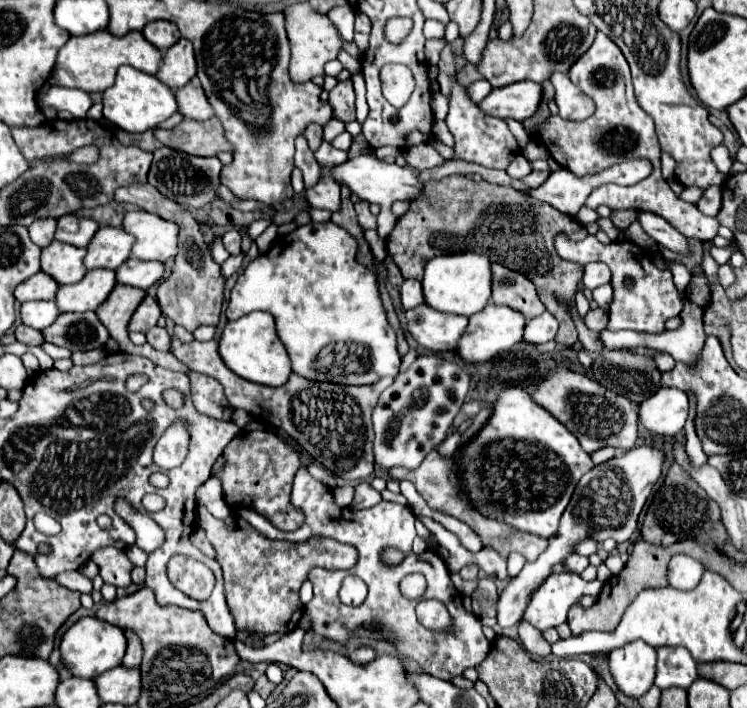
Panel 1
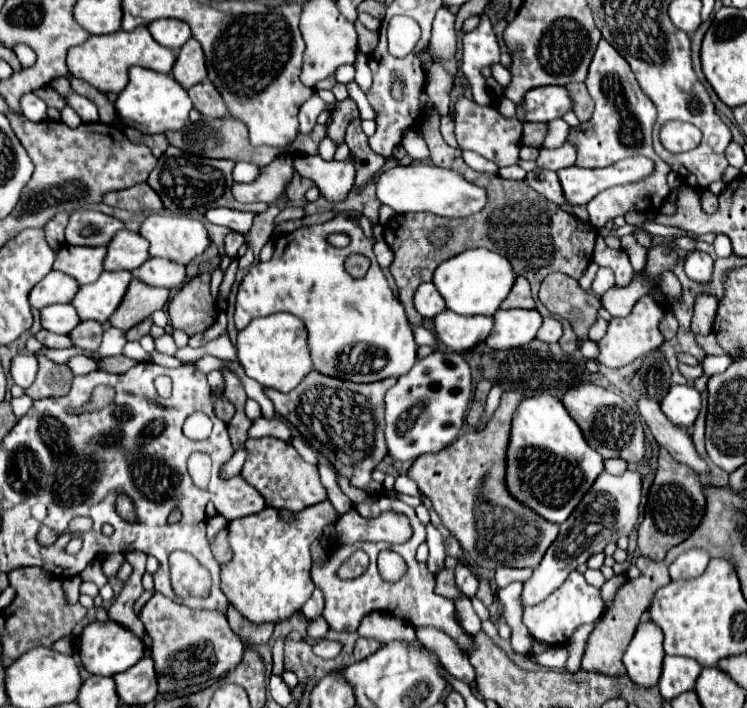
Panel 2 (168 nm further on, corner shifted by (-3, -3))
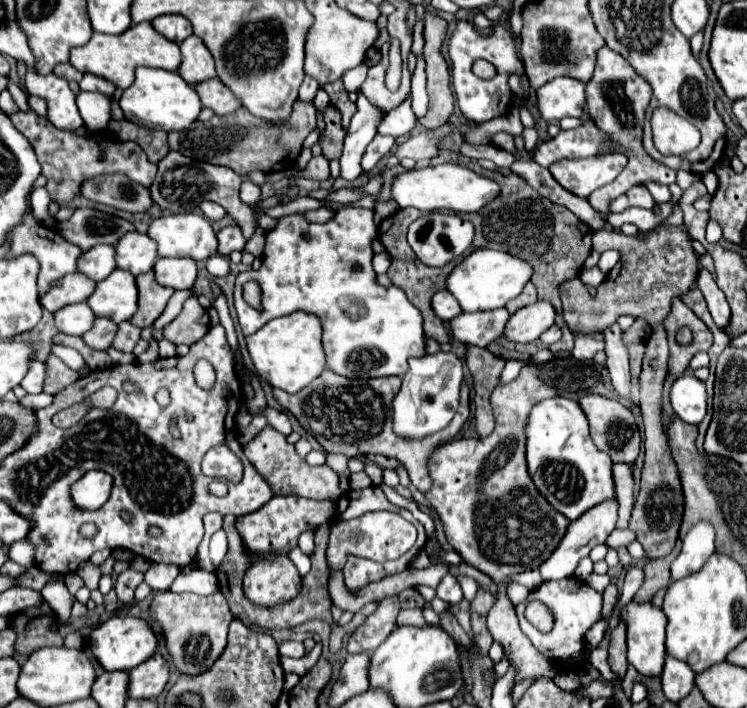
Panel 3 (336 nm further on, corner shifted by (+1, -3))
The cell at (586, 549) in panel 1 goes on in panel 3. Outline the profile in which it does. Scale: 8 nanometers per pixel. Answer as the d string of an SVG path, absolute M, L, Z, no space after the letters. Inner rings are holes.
M615 529L611 533L611 537L607 539L607 547L611 549L619 549L619 547L625 547L629 541L633 541L633 531L631 529Z

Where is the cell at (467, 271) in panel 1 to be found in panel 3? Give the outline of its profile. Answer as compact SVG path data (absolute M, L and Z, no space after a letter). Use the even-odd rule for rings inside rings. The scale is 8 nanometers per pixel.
M475 249L469 253L447 277L447 291L453 293L463 311L487 311L505 307L507 301L517 297L523 285L531 277L531 265L503 251L493 249Z

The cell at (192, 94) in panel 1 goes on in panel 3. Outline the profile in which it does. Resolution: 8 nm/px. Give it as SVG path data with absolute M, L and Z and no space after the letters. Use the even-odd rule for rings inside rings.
M217 77L197 83L195 91L203 107L215 111L215 115L229 115L241 107L239 101L233 97L233 93L229 93L229 89L225 89L225 85L221 85Z

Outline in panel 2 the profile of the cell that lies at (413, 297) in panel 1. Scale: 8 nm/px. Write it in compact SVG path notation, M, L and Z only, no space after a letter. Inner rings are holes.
M423 283L423 285L419 285L419 289L417 289L417 293L415 293L415 307L417 307L417 311L419 311L423 317L427 317L427 319L431 319L431 317L435 317L437 313L441 313L441 311L447 309L445 299L441 297L441 293L437 291L437 287L435 287L433 283Z

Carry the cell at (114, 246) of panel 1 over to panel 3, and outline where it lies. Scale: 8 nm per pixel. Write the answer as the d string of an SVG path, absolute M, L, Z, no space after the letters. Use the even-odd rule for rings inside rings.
M137 231L125 233L115 247L115 261L119 269L133 275L151 271L157 261L157 243L149 235Z

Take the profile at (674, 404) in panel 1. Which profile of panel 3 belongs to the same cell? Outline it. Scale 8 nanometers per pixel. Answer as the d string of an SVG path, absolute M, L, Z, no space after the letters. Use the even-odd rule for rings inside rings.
M681 375L671 385L671 407L685 423L697 425L707 413L705 383L693 375Z

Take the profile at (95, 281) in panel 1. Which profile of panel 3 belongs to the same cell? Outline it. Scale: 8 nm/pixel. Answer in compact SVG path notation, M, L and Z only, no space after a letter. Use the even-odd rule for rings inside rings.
M115 269L107 279L97 283L87 305L97 317L107 317L113 323L127 321L137 309L135 277L123 269Z

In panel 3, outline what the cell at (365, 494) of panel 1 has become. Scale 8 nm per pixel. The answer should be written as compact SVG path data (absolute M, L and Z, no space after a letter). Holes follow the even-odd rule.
M327 455L327 465L337 471L337 475L345 475L345 477L351 477L351 471L347 467L347 457L341 457L341 455Z

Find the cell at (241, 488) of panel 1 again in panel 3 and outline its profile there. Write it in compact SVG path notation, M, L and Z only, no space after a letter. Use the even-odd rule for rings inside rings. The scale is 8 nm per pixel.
M269 425L245 447L245 457L251 461L255 471L267 481L267 485L271 487L275 497L295 495L295 497L315 499L315 501L323 501L323 499L335 501L343 495L339 489L339 477L333 469L329 469L327 465L323 465L323 467L307 465L305 459L301 459L295 453L295 447L291 443L287 443L287 437Z

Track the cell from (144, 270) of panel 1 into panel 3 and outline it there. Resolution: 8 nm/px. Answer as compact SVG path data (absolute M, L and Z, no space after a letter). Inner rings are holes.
M159 259L153 273L159 285L171 289L191 289L197 277L197 265L189 259Z

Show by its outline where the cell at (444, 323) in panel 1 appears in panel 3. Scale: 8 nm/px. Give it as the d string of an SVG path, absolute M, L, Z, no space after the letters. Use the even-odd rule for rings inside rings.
M507 309L481 311L481 313L459 313L449 321L449 331L455 341L465 345L487 347L503 335L505 321L509 319Z

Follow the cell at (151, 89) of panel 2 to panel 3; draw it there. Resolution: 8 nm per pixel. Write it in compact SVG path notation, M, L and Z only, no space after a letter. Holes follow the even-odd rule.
M137 67L135 81L131 87L123 91L119 105L127 121L133 121L147 129L165 129L165 131L187 129L203 109L195 89L189 83L185 83L177 71L151 69L151 67Z

